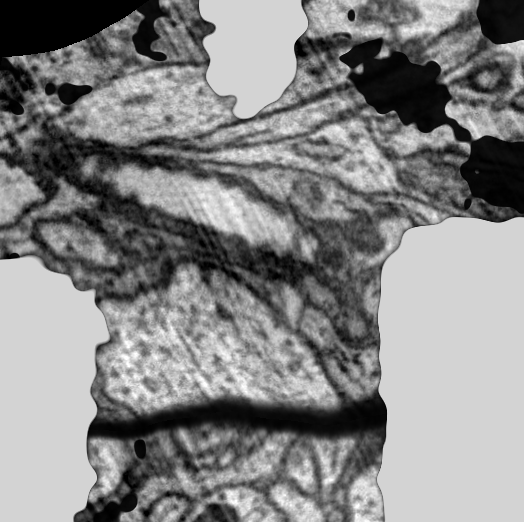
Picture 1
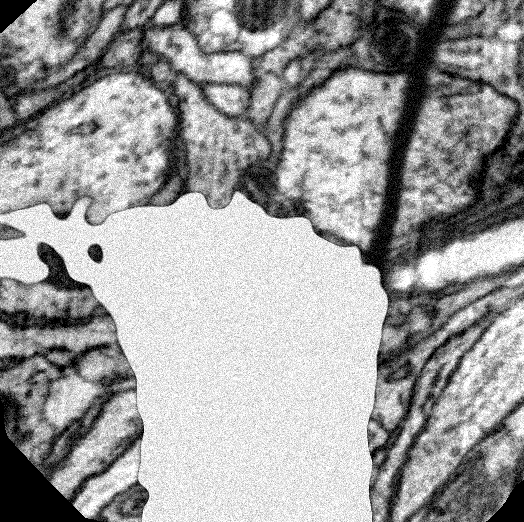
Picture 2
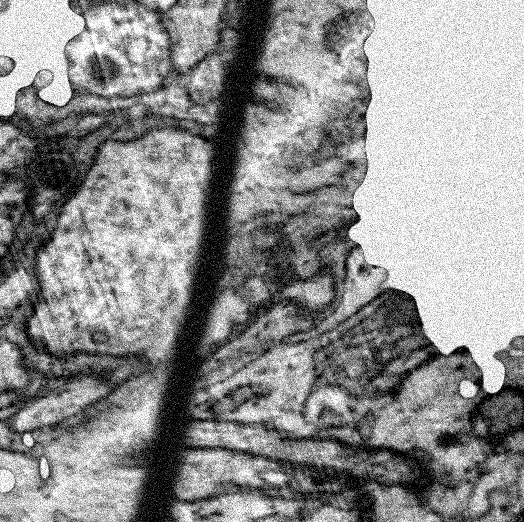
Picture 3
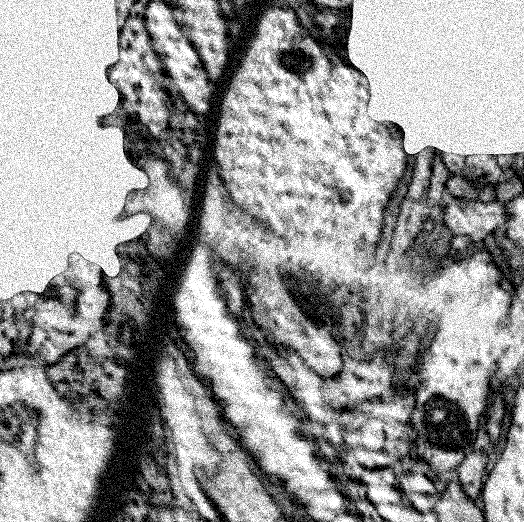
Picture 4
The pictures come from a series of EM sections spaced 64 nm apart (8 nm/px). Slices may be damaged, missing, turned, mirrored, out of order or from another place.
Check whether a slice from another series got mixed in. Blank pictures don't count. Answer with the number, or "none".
none

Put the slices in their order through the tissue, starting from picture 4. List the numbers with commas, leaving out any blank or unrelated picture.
4, 3, 1, 2

